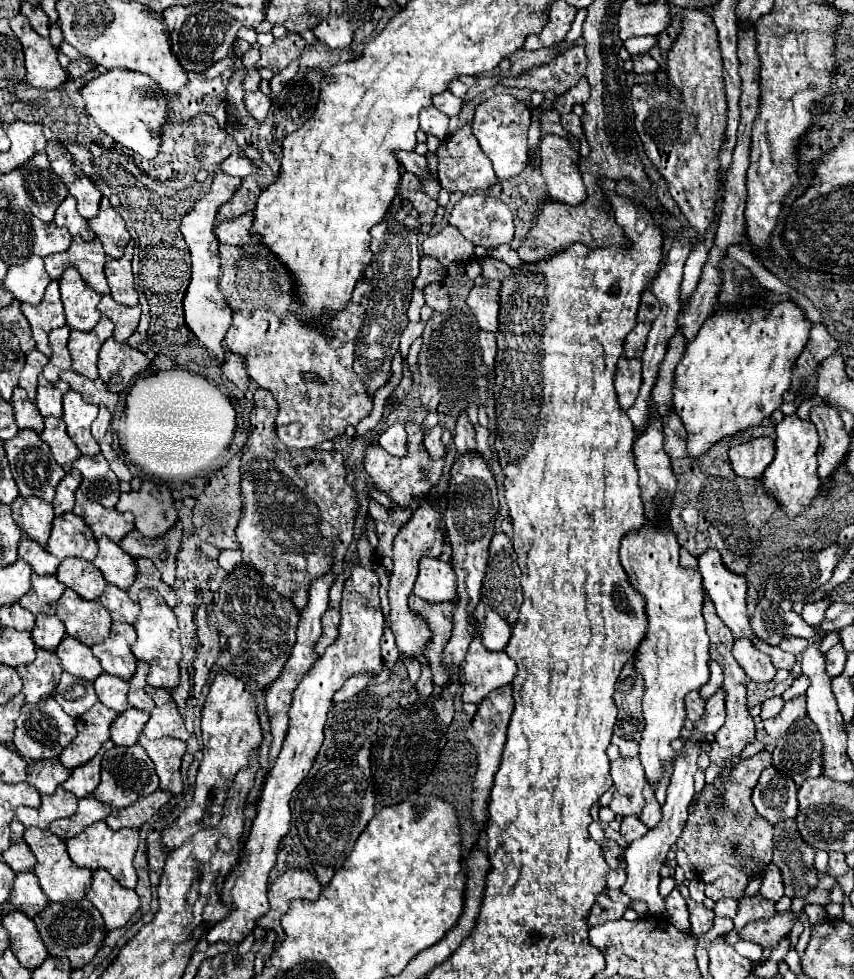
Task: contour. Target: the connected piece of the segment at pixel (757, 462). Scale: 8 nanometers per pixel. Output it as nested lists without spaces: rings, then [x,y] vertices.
[[[754,438],[750,442],[742,442],[730,448],[728,458],[732,464],[732,470],[742,478],[762,478],[764,468],[772,462],[772,456],[776,454],[774,438]]]

